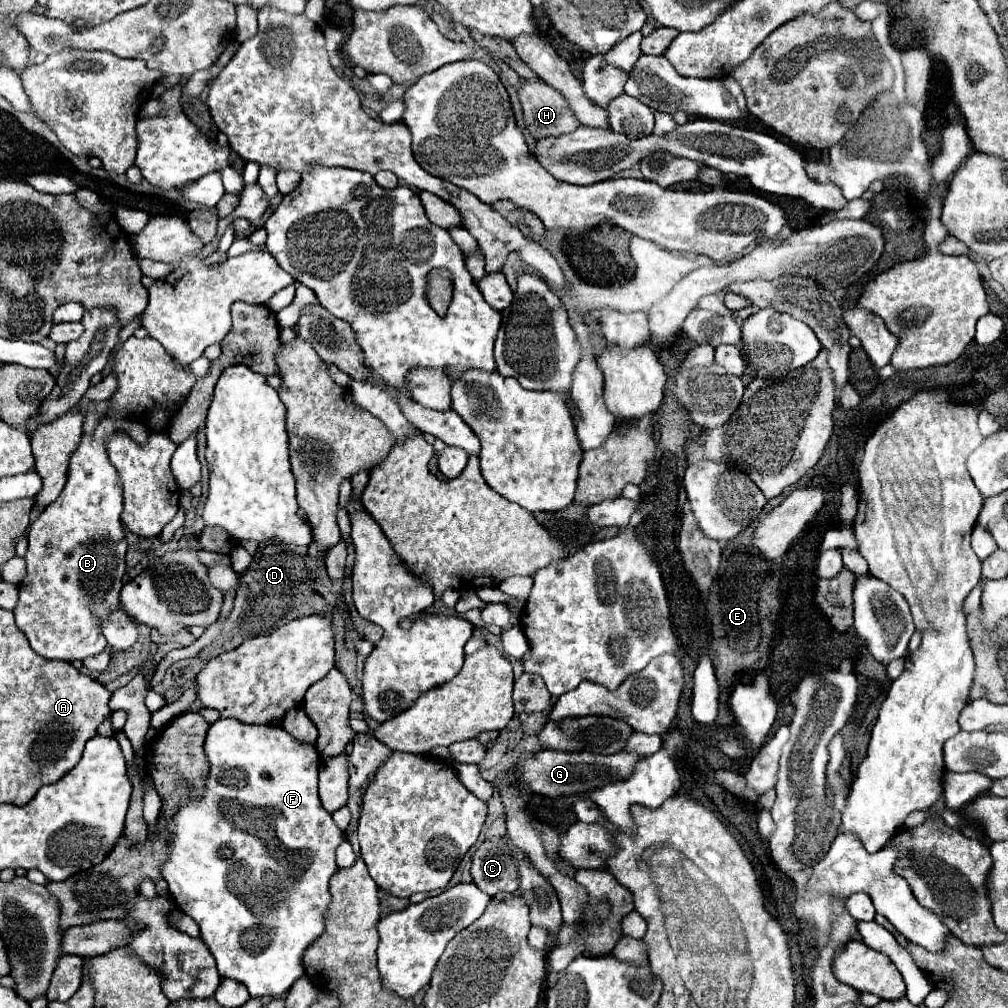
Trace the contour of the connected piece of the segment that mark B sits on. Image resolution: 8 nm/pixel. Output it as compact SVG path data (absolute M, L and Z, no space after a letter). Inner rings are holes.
M112 418L98 422L92 434L84 434L78 448L72 452L66 486L28 528L28 574L20 584L20 600L14 608L16 626L26 634L30 646L48 660L84 660L100 654L106 648L104 634L100 630L102 618L118 608L118 592L122 588L122 576L126 570L126 538L120 522L122 490L116 468L108 460L106 442L116 430Z

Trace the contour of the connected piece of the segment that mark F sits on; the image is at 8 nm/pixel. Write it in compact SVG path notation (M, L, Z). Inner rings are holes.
M220 718L208 728L206 736L206 756L210 762L210 776L206 782L204 796L190 797L184 800L184 806L180 814L176 814L168 824L172 830L172 850L162 866L164 880L168 882L170 896L184 914L192 916L194 922L200 926L200 936L208 944L212 956L216 958L216 966L222 978L232 978L242 982L252 998L260 996L274 996L286 994L290 986L304 976L304 964L302 956L306 946L310 946L322 932L324 932L324 920L326 910L330 906L330 878L336 874L336 848L346 840L344 832L334 824L332 814L322 808L322 802L318 798L318 770L320 770L320 756L310 742L300 742L294 736L290 736L282 726L258 726L258 724L242 724L232 718Z

